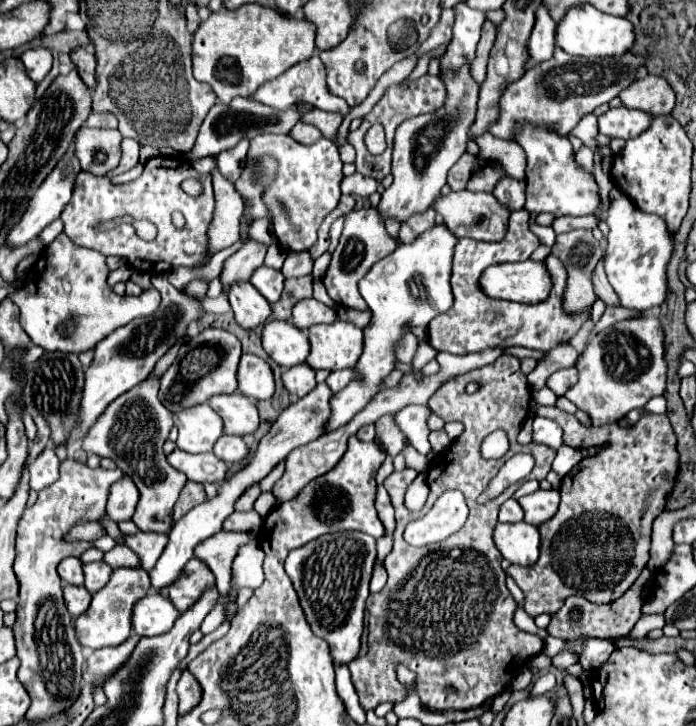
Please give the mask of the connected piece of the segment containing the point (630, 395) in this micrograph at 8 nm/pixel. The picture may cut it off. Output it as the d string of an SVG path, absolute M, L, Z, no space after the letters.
M641 316L617 322L599 332L577 358L579 382L567 390L567 398L591 416L595 426L617 422L631 410L643 408L653 396L665 392L667 364L663 360L663 328L657 318Z

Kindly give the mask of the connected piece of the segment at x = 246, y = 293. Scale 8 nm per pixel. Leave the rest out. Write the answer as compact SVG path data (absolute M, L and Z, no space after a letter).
M251 282L233 284L229 290L229 302L235 312L237 324L247 330L265 324L271 314L269 302L259 294L259 290Z

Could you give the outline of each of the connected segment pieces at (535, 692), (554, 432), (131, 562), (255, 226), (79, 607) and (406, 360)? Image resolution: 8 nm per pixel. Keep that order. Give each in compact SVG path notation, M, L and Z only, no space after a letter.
M552 673L541 676L531 689L532 696L539 696L551 692L556 686L556 680Z
M535 416L535 422L533 422L533 440L535 442L547 444L551 448L559 448L561 436L563 436L563 430L559 430L559 426L555 422L551 422L549 418Z
M117 544L113 550L105 552L105 558L103 558L111 568L121 568L121 566L139 566L139 558L135 552L127 550L125 544Z
M253 218L249 222L249 238L255 242L261 242L265 246L275 244L275 236L273 236L269 220L267 218Z
M65 586L65 588L63 588L63 596L65 596L67 610L71 612L73 618L81 616L81 614L89 608L91 594L89 594L83 586Z
M407 332L405 336L403 336L403 340L401 340L403 344L399 346L399 352L397 352L397 356L399 356L399 360L401 360L401 364L411 364L413 362L413 356L415 356L415 352L417 352L417 336L415 334L411 334L411 332Z

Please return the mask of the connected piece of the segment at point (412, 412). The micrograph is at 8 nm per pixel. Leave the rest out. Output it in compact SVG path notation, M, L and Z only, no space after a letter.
M409 404L405 406L403 410L399 410L393 418L395 418L395 424L403 430L403 434L411 440L411 446L421 452L421 454L431 454L431 444L427 440L429 436L429 428L427 428L427 414L429 414L429 408L427 406L415 406L415 404Z

